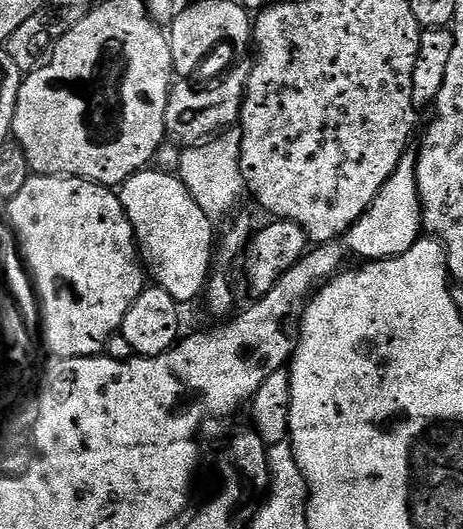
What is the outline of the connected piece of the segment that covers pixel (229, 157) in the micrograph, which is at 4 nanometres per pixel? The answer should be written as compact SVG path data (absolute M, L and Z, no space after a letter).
M234 135L231 141L218 140L210 139L205 143L183 148L176 172L188 187L192 199L200 203L200 211L204 211L204 215L208 215L215 223L221 222L221 217L228 216L237 207L242 193L244 197L242 172L240 171L241 136Z

